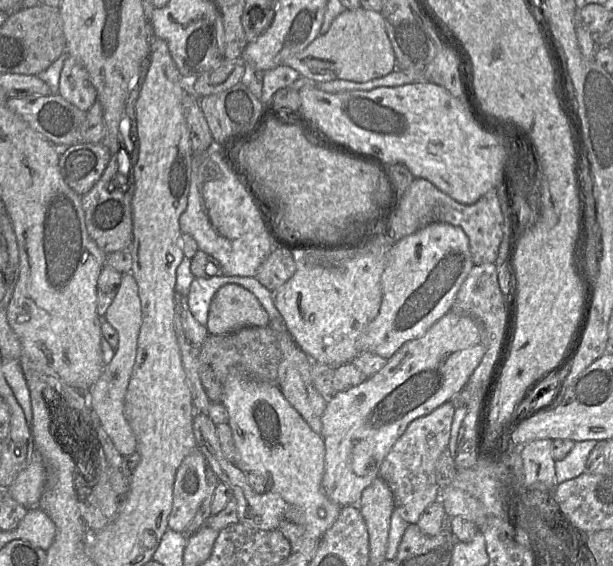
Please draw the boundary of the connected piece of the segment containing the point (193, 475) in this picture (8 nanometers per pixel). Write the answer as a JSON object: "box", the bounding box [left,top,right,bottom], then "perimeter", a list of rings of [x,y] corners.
{"box":[168,449,207,533],"perimeter":[[[199,449],[180,464],[173,486],[172,509],[168,529],[184,533],[195,517],[207,491],[207,461]]]}

